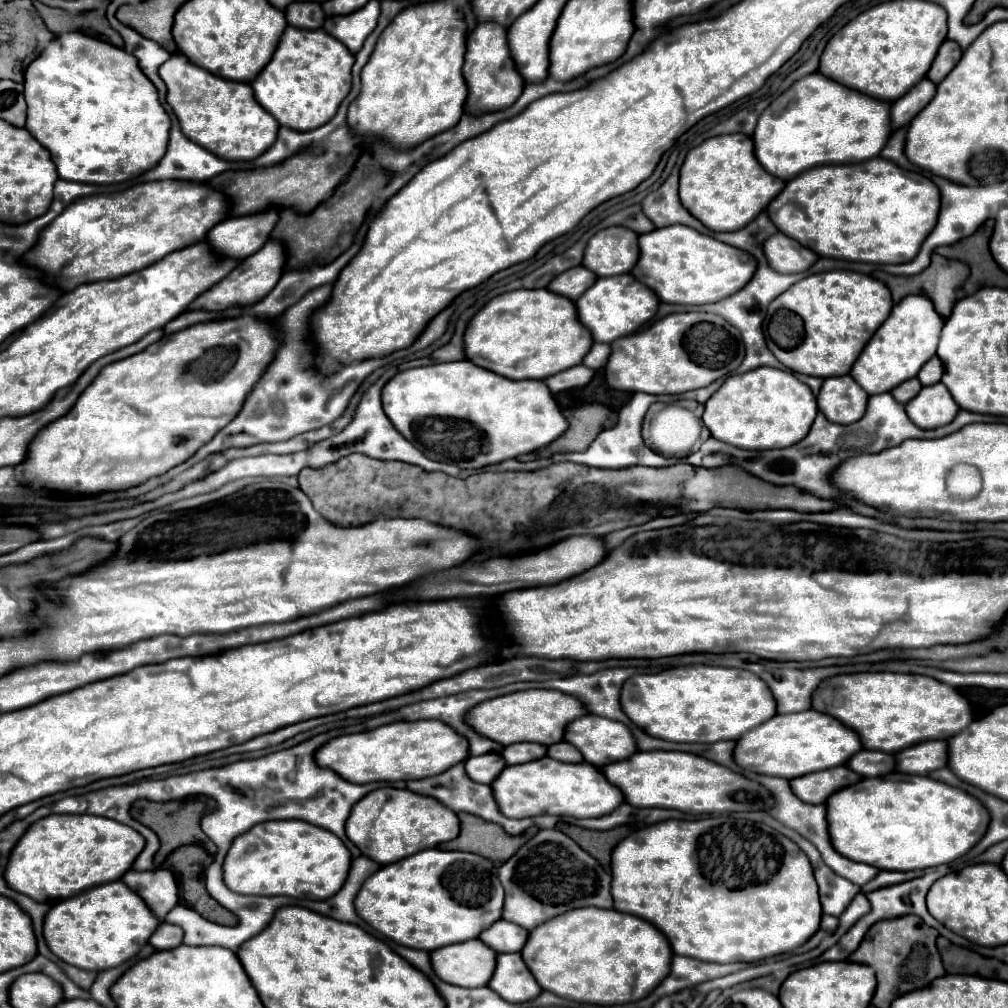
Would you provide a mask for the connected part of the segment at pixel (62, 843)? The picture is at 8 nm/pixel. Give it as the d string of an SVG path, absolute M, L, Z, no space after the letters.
M54 814L30 826L10 854L6 882L36 902L58 902L94 886L120 880L144 850L144 836L120 822L90 814Z

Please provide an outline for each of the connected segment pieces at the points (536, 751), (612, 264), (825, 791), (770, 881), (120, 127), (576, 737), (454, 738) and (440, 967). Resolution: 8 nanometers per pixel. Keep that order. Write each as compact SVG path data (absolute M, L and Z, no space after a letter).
M512 744L502 750L502 758L512 766L512 764L526 764L544 758L548 748L544 744Z
M610 226L596 232L584 252L584 266L596 276L616 276L630 272L638 262L638 236L626 226Z
M836 766L832 770L822 770L816 774L806 774L804 778L792 780L792 790L804 802L824 804L834 792L860 782L862 776L848 766Z
M712 816L702 820L666 820L630 834L612 852L612 896L614 896L614 910L648 920L668 938L674 954L700 958L702 962L758 962L770 956L790 952L808 942L818 932L822 918L820 898L816 894L816 880L812 878L812 866L808 862L808 856L792 840L788 840L774 828L734 816Z
M68 32L62 36L56 36L46 48L44 54L40 54L26 70L24 76L24 98L28 104L28 120L26 120L26 130L50 152L52 162L56 164L58 176L62 180L70 180L70 182L82 182L82 184L118 184L118 182L126 182L136 178L140 172L154 168L156 162L160 162L164 158L164 150L168 146L168 130L170 130L170 116L166 114L166 110L162 108L162 104L158 102L158 92L154 88L154 84L144 76L144 72L138 68L138 60L132 54L126 54L124 50L92 38L92 36L84 36L80 32Z
M596 714L582 716L568 724L564 740L574 744L586 762L602 768L638 752L636 738L622 722L612 722Z
M440 720L394 722L368 732L338 736L326 742L316 754L320 766L342 774L344 780L354 784L428 778L448 770L448 766L454 766L456 762L464 762L470 756L468 740Z
M478 938L434 950L430 958L434 972L456 986L486 986L496 968L496 952Z

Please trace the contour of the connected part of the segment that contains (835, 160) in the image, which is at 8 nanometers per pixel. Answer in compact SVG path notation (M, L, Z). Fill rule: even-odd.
M812 72L798 82L794 82L784 94L780 94L758 118L758 126L754 130L754 148L756 158L770 174L782 178L784 182L792 180L800 172L820 166L820 164L850 164L850 162L864 162L874 158L882 152L890 138L888 126L888 106L886 100L878 100L856 92L854 88L842 86L820 72Z

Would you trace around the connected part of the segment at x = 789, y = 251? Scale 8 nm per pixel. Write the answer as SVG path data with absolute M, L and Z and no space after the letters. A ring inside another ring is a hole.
M782 232L770 236L764 242L764 254L770 266L782 274L806 272L818 260L816 252L800 246L800 242L796 242L794 238L788 238Z

